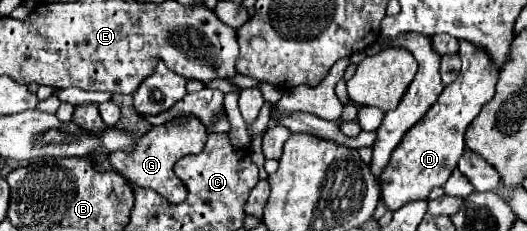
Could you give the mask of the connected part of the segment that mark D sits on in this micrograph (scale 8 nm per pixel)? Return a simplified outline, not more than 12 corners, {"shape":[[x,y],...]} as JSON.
{"shape":[[460,41],[462,69],[380,177],[396,211],[428,199],[494,95],[492,59]]}

